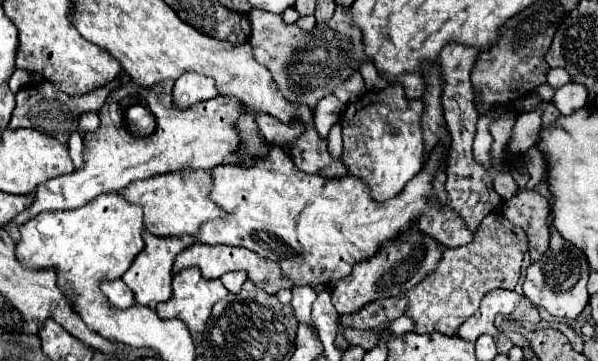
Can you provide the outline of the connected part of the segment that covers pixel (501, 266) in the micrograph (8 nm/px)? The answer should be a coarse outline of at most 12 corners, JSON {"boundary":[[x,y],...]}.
{"boundary":[[504,216],[406,294],[416,332],[454,336],[514,290],[528,242]]}

